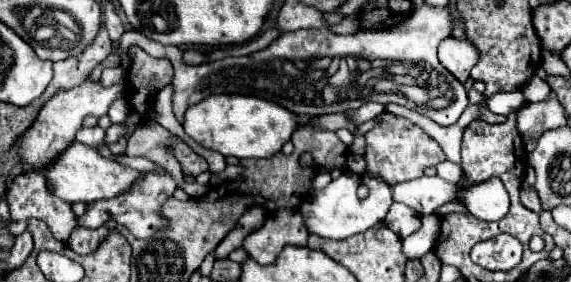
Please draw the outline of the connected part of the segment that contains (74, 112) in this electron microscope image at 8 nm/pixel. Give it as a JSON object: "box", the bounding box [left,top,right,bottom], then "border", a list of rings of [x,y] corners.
{"box":[21,81,125,171],"border":[[[83,81],[77,87],[71,89],[59,89],[39,111],[35,123],[27,129],[23,141],[21,141],[21,163],[27,171],[43,169],[43,165],[49,165],[67,145],[67,141],[75,139],[75,133],[81,129],[81,123],[87,115],[105,115],[109,105],[125,97],[125,83],[115,83],[111,87],[103,87],[101,81]]]}

